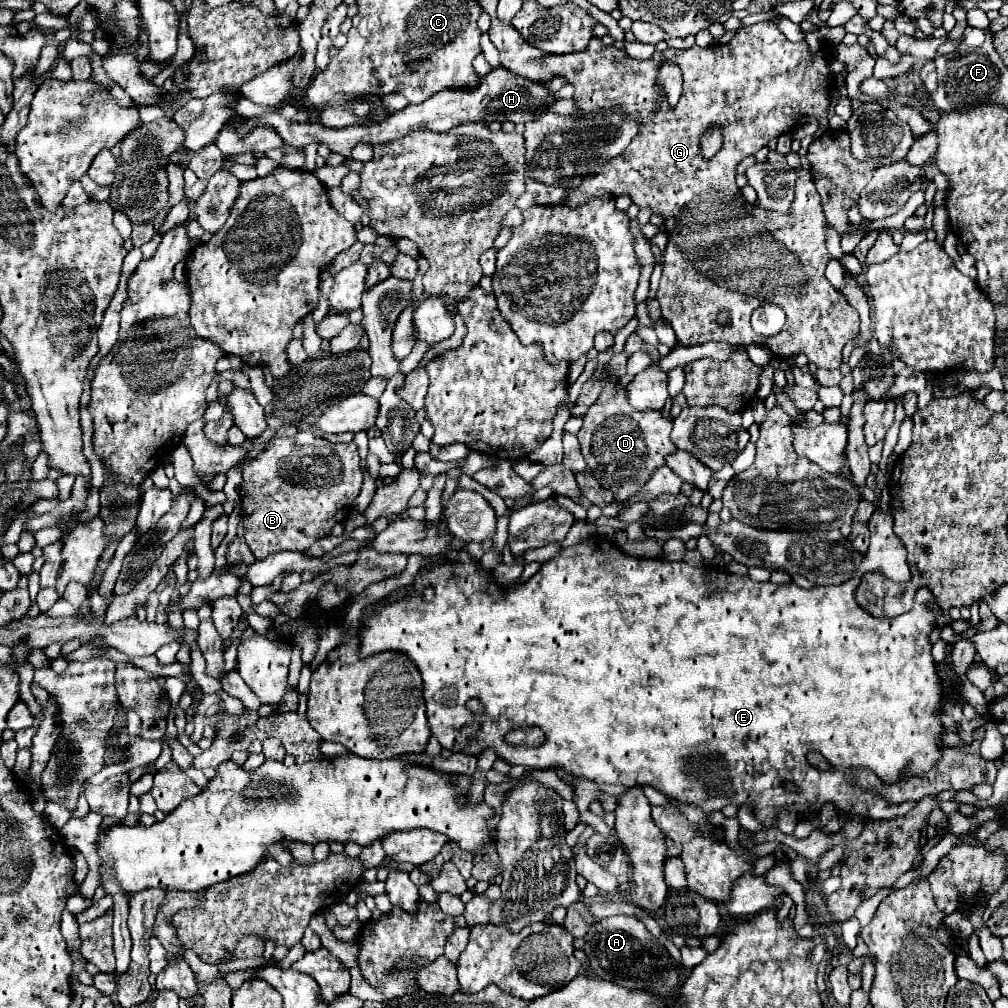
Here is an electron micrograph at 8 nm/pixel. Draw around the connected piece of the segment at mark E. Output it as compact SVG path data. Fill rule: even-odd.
M589 537L573 547L565 547L559 555L555 555L549 563L545 563L529 581L521 583L521 585L511 585L509 589L501 589L499 585L493 580L492 576L488 574L486 577L479 577L477 571L475 571L475 563L471 561L471 557L467 553L461 553L457 563L453 561L447 561L447 559L433 559L431 561L431 569L427 575L417 575L415 577L415 585L411 589L411 597L409 599L403 599L401 603L391 603L387 607L381 607L375 615L369 615L365 619L365 629L361 631L361 657L369 657L373 653L381 653L381 651L403 651L407 653L413 663L417 665L417 669L421 671L423 675L423 691L425 691L425 703L427 703L427 719L429 719L429 727L431 727L431 733L433 737L437 737L437 741L441 743L441 747L453 751L453 753L469 753L469 755L479 755L483 749L487 747L493 747L497 751L497 755L505 761L509 761L511 765L525 765L529 769L553 769L553 767L563 767L565 771L571 771L575 775L585 775L587 779L593 779L593 781L603 781L603 783L615 783L615 785L623 785L623 787L631 787L631 785L651 785L655 789L659 789L661 793L665 793L667 797L673 797L677 801L683 801L687 805L697 805L699 809L703 809L705 813L711 813L711 811L721 811L725 805L751 805L753 807L753 815L755 819L763 825L763 829L775 829L777 827L777 819L781 813L797 813L797 815L805 815L805 813L817 813L825 803L833 803L837 807L837 813L843 813L843 815L863 815L865 819L895 819L899 815L905 815L909 813L915 803L913 801L907 801L905 805L887 805L883 799L873 799L873 797L865 797L865 791L853 787L851 783L847 783L841 775L829 775L829 771L817 771L817 777L813 773L809 773L813 767L807 763L807 753L809 751L819 751L831 765L835 767L841 767L841 765L869 765L869 769L883 781L883 783L897 783L901 781L903 775L923 775L927 773L939 759L941 759L941 737L943 737L943 731L945 731L945 725L943 725L943 717L945 717L945 711L943 711L943 697L945 697L945 691L943 691L943 685L941 685L941 677L937 673L937 665L933 661L933 655L931 655L931 631L935 629L933 621L937 617L943 615L941 607L933 601L933 593L929 593L929 589L919 589L915 593L915 603L913 603L913 609L903 613L903 615L897 615L897 617L873 617L871 613L867 613L853 597L855 593L856 582L850 582L849 585L833 585L833 587L817 587L817 589L803 589L799 587L795 582L788 584L774 584L770 581L767 582L754 582L748 575L740 576L727 571L721 571L721 569L713 569L711 565L703 565L703 567L691 567L683 561L665 561L665 559L647 559L647 557L635 557L635 555L625 555L621 549L617 549L611 541L607 539L601 539L601 537ZM427 585L433 585L435 587L435 599L431 603L423 603L419 599L421 595L421 589L427 587ZM471 697L477 697L483 701L485 705L485 715L483 717L471 717L471 721L475 723L475 731L473 731L473 737L471 737L471 723L467 723L467 699ZM519 725L529 725L529 727L539 727L543 733L545 733L545 741L539 743L539 745L511 745L505 741L507 733L513 731L515 727ZM787 781L793 781L797 783L799 791L797 793L789 793L783 789L783 785Z

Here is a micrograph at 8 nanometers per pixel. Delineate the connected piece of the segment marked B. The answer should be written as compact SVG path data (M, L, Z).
M307 431L295 437L275 439L267 449L249 461L243 469L241 503L243 503L243 525L245 541L257 559L280 551L301 551L308 549L315 541L331 534L333 526L343 521L353 499L359 495L363 485L363 473L359 465L359 453L355 443L331 443L323 437L315 437Z

